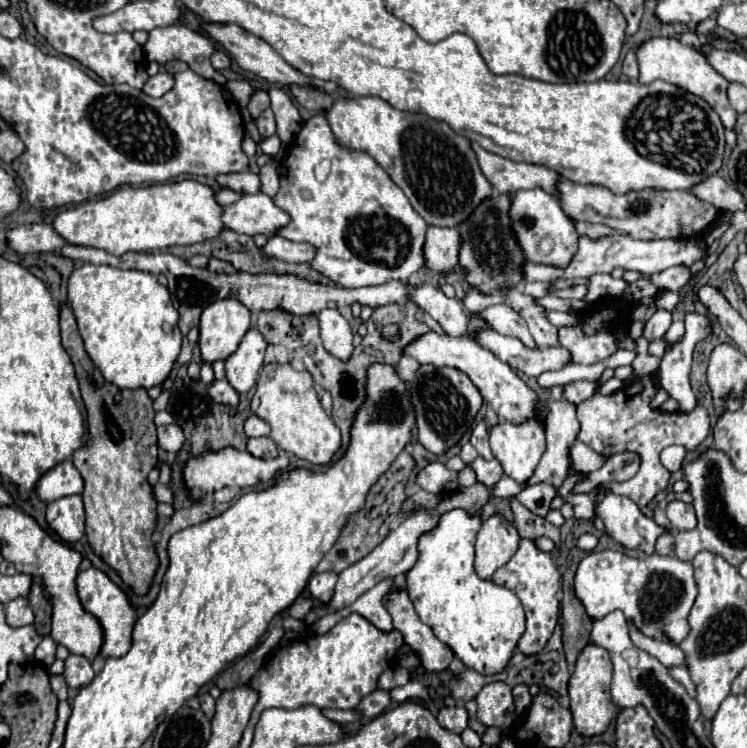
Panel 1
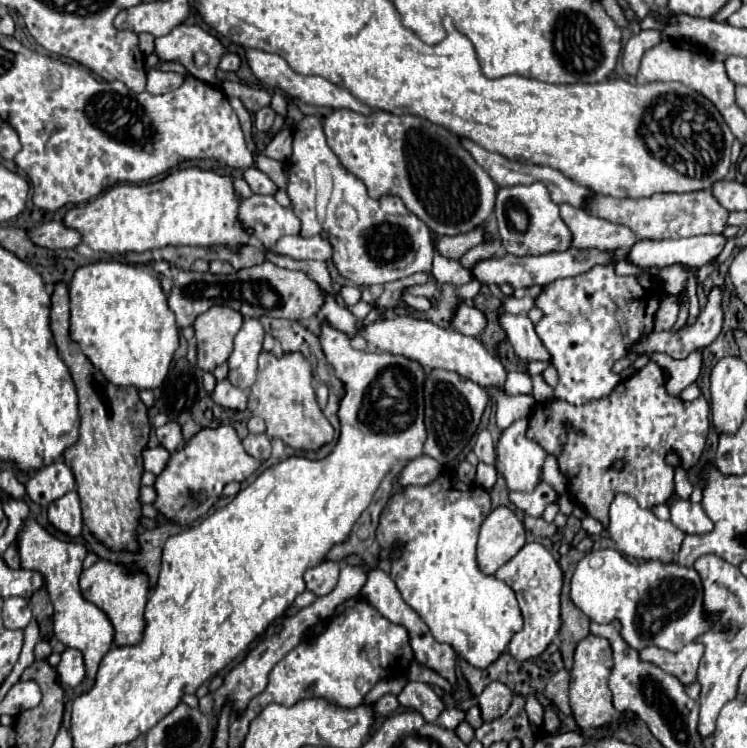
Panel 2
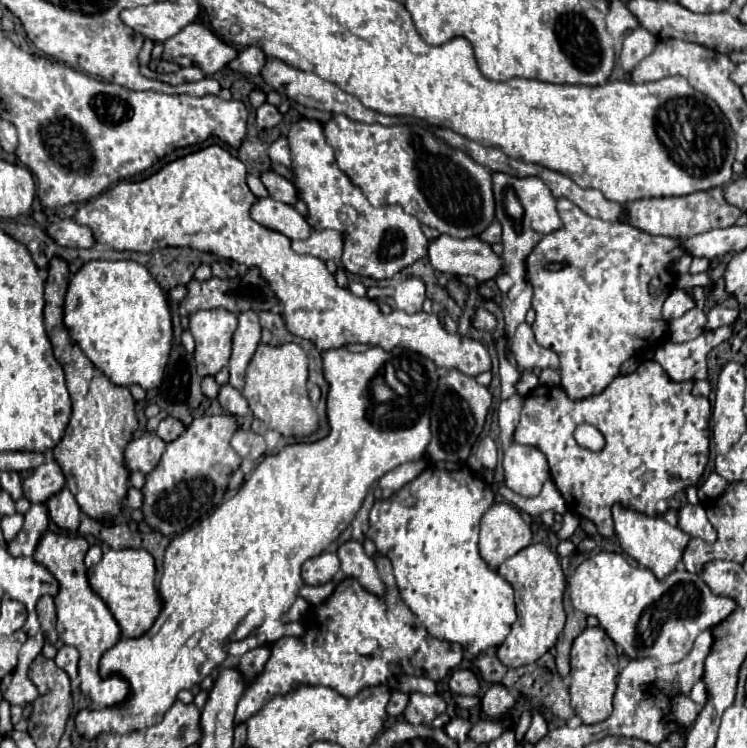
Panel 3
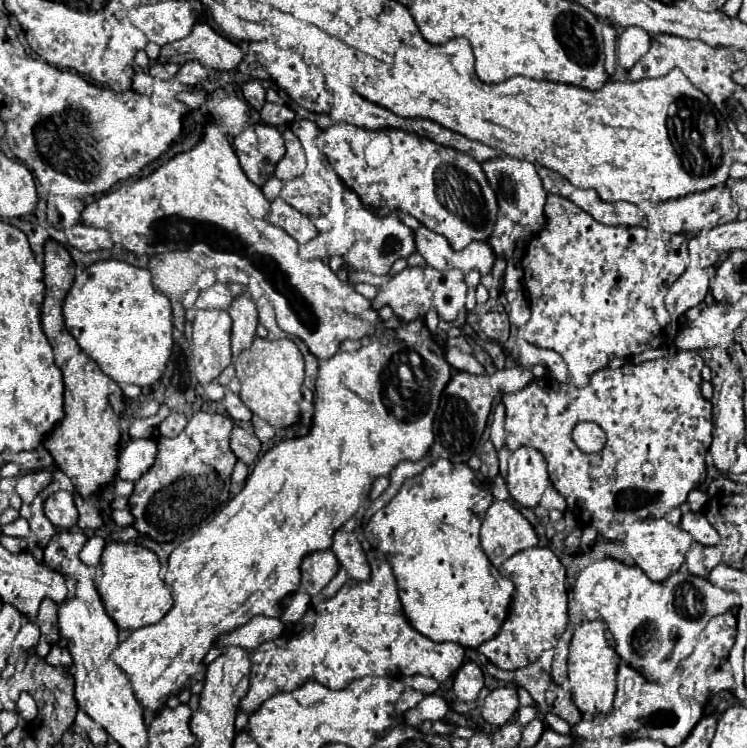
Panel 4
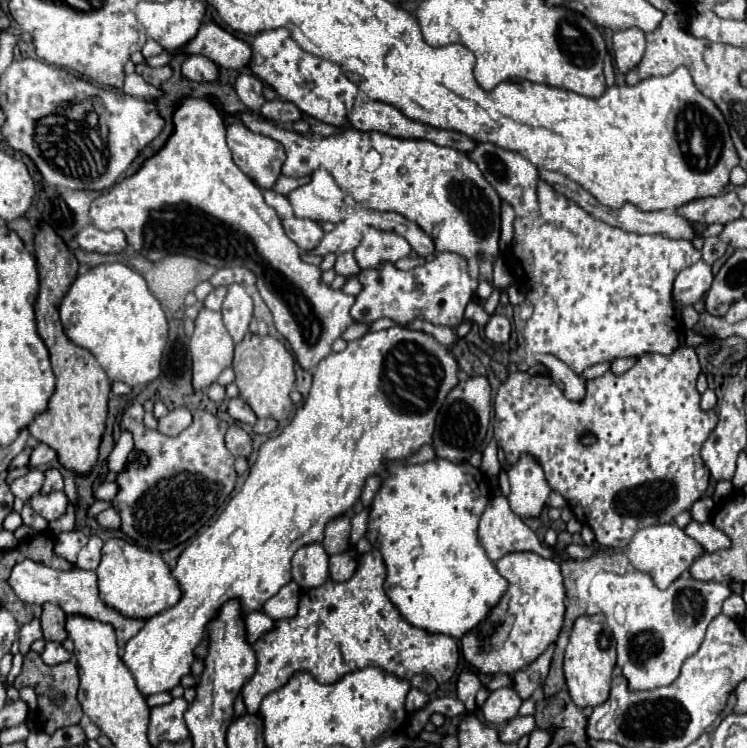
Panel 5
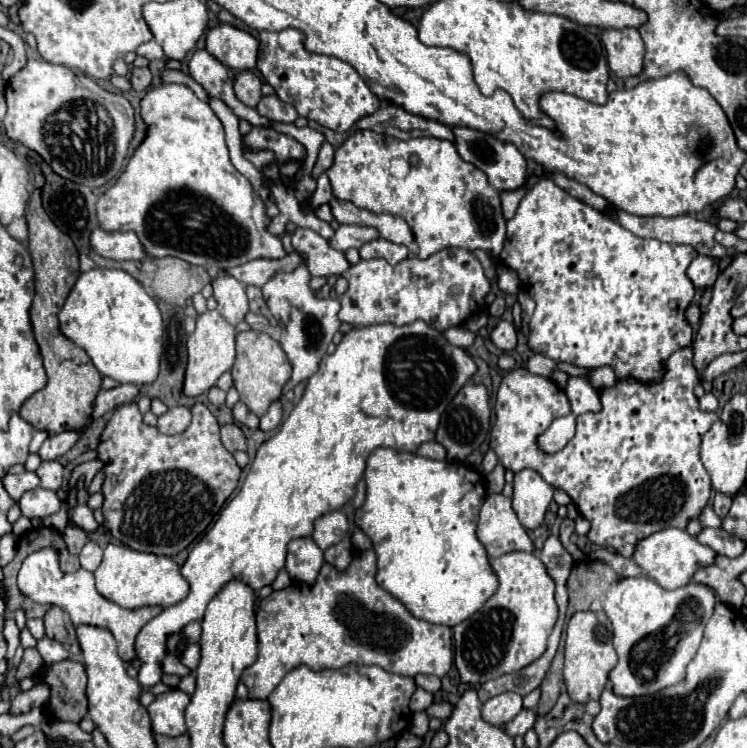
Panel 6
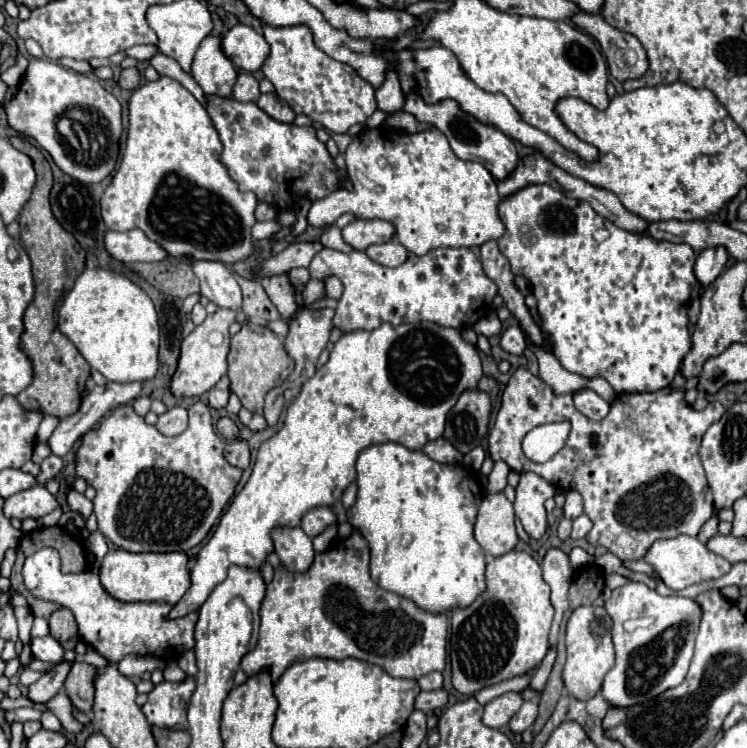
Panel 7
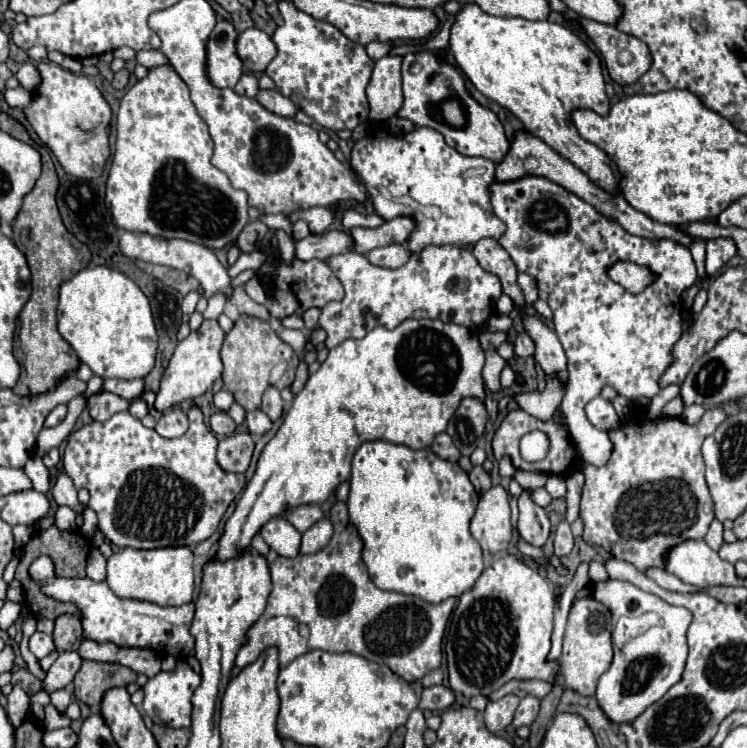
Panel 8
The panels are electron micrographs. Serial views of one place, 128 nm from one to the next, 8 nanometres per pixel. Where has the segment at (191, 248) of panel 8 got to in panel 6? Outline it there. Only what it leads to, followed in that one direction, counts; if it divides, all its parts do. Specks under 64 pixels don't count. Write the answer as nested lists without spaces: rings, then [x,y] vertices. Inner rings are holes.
[[[96,228],[90,236],[92,250],[112,260],[142,260],[146,258],[144,246],[132,232],[106,232]],[[218,270],[212,278],[212,296],[218,302],[218,312],[232,324],[236,326],[238,322],[244,320],[244,314],[248,312],[248,298],[244,292],[244,284],[236,282],[230,274],[224,270]]]

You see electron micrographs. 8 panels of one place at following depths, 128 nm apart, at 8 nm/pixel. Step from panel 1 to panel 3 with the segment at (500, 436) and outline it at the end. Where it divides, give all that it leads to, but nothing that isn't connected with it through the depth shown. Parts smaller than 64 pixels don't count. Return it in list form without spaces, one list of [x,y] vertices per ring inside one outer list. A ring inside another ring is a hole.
[[[516,442],[504,454],[504,482],[520,496],[538,496],[544,482],[550,478],[546,456],[534,446],[520,446]]]

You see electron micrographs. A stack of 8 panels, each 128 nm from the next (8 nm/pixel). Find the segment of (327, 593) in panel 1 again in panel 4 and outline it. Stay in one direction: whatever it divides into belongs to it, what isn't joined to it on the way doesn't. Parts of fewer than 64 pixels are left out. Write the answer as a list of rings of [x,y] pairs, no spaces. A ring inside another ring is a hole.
[[[312,550],[300,564],[300,586],[322,592],[338,570],[338,560],[330,550]]]

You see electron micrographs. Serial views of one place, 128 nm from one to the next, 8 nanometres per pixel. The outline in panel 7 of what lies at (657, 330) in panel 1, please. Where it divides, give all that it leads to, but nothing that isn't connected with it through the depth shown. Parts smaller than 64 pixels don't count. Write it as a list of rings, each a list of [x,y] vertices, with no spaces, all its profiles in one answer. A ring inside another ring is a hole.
[[[716,246],[716,248],[704,248],[694,264],[694,274],[698,278],[698,282],[702,286],[712,284],[718,274],[724,270],[728,260],[728,250],[724,250],[724,246]]]

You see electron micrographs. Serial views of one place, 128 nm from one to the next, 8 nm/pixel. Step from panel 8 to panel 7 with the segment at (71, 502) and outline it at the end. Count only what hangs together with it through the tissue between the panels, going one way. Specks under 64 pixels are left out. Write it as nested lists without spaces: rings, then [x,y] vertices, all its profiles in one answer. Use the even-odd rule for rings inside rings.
[[[68,488],[68,492],[66,492],[66,502],[68,502],[70,510],[72,510],[72,512],[78,512],[84,520],[92,514],[92,502],[90,502],[84,494],[76,492],[74,488]]]

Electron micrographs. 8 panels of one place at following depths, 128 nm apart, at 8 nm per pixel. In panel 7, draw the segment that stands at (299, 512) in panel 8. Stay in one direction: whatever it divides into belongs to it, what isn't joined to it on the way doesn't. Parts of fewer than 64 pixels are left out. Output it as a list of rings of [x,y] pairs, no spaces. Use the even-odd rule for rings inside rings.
[[[318,506],[318,508],[312,508],[312,510],[308,510],[308,512],[304,514],[304,518],[302,518],[302,522],[300,522],[300,528],[302,528],[310,538],[314,538],[316,534],[320,534],[326,526],[330,526],[330,524],[334,524],[334,522],[336,522],[336,516],[332,514],[332,510],[326,508],[326,506]]]

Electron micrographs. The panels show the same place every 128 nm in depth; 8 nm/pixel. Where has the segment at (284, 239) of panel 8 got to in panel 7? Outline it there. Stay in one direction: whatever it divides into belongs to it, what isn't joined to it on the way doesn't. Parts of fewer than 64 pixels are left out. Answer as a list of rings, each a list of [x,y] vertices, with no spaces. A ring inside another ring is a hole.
[[[292,268],[292,270],[288,272],[288,276],[290,276],[290,282],[292,282],[294,286],[302,286],[302,284],[306,284],[306,282],[310,280],[310,274],[308,274],[306,268]]]

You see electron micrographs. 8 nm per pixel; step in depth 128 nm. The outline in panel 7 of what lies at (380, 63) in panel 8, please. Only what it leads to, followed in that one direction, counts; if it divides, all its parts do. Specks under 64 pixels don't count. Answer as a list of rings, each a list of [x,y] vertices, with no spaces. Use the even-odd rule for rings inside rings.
[[[388,70],[386,72],[386,80],[380,88],[374,90],[376,102],[378,102],[378,110],[386,112],[386,114],[394,114],[396,110],[402,108],[404,104],[404,92],[400,88],[400,80],[398,80],[398,70]]]

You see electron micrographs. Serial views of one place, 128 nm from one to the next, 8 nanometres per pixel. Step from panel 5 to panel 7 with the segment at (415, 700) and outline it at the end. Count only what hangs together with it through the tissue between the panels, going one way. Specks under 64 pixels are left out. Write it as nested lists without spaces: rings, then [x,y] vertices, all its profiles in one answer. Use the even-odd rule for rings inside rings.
[[[442,688],[430,690],[430,692],[420,692],[416,698],[416,710],[422,710],[422,712],[438,710],[438,708],[444,708],[446,704],[448,704],[448,692]]]

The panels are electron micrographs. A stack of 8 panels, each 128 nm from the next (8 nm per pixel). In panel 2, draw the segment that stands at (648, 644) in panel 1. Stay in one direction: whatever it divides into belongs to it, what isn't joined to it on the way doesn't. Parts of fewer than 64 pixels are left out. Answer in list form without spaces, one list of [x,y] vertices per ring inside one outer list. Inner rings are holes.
[[[690,642],[676,654],[656,646],[644,648],[640,650],[640,660],[656,664],[664,672],[676,676],[684,686],[690,686],[696,682],[696,666],[700,664],[702,654],[704,654],[704,646],[700,646],[700,642]]]

